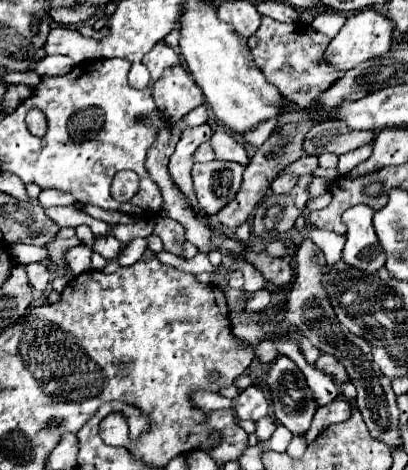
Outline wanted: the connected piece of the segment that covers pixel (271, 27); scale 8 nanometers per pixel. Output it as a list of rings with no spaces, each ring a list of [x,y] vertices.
[[[262,17],[260,29],[248,39],[254,65],[264,73],[266,81],[270,81],[282,93],[282,97],[286,97],[286,101],[294,105],[294,109],[304,109],[306,105],[310,105],[314,97],[324,93],[340,77],[338,69],[330,69],[330,65],[322,61],[328,43],[330,39],[326,35],[314,31],[308,25],[288,25],[270,17]]]

